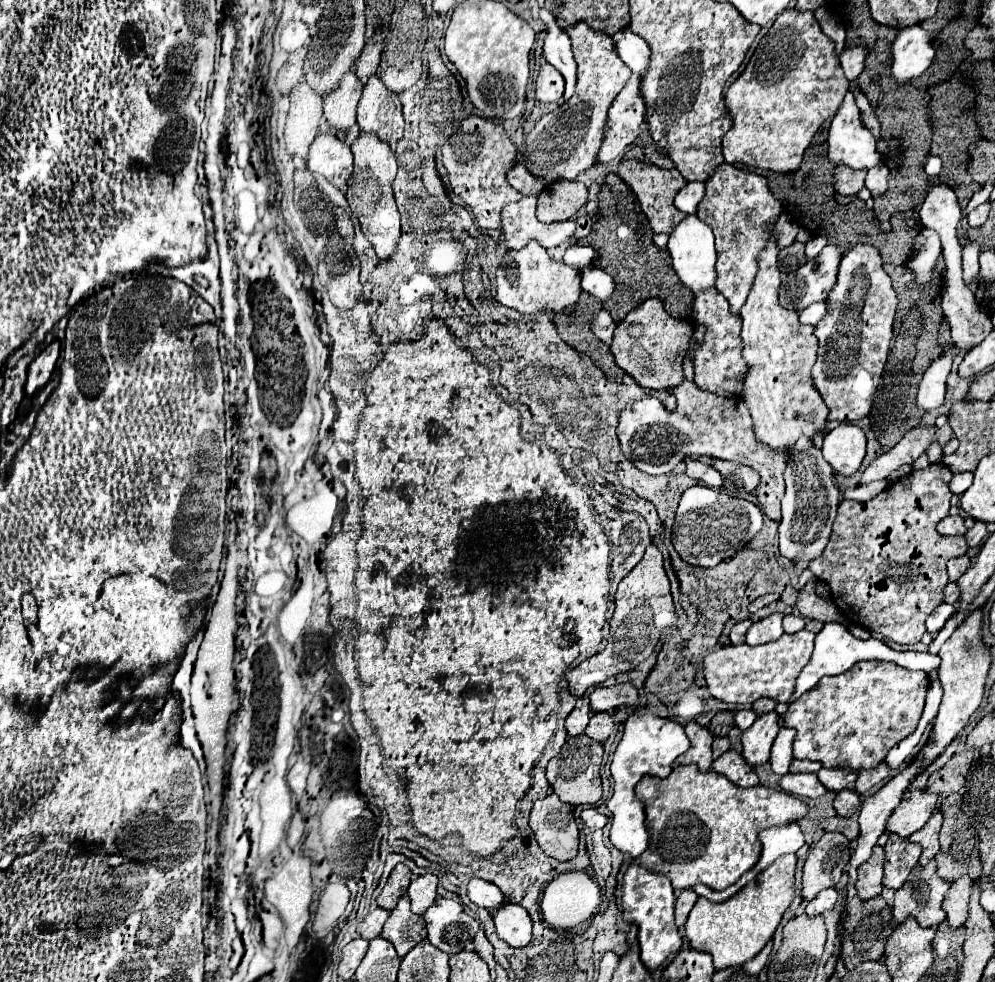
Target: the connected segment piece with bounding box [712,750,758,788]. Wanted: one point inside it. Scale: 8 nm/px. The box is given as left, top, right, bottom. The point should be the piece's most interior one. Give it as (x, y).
(731, 765)

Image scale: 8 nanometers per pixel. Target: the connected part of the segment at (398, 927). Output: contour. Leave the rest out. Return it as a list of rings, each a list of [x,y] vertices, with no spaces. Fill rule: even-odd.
[[[402,896],[398,900],[398,906],[390,912],[382,930],[382,938],[394,944],[400,958],[406,956],[410,948],[414,948],[418,942],[426,938],[424,918],[410,910],[408,896]]]

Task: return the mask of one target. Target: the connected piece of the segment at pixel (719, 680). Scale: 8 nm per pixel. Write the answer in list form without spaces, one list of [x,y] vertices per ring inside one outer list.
[[[800,630],[796,634],[784,634],[782,638],[760,644],[760,646],[724,646],[710,652],[704,658],[704,678],[710,694],[722,702],[732,704],[752,704],[758,698],[772,698],[776,702],[786,702],[794,692],[794,684],[802,668],[808,664],[814,650],[814,634]]]

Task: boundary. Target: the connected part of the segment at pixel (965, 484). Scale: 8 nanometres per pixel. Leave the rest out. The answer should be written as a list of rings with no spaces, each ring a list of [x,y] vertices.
[[[964,472],[964,474],[954,474],[950,480],[950,490],[952,494],[964,494],[972,484],[972,472]]]

